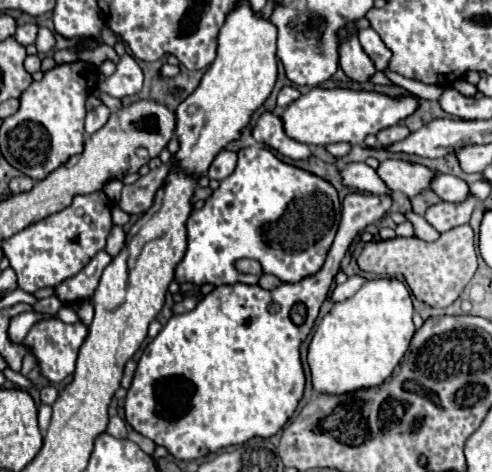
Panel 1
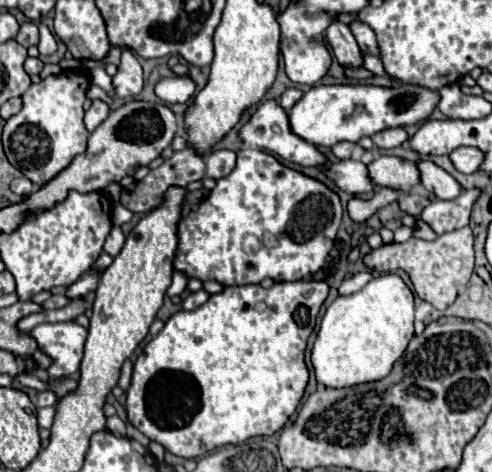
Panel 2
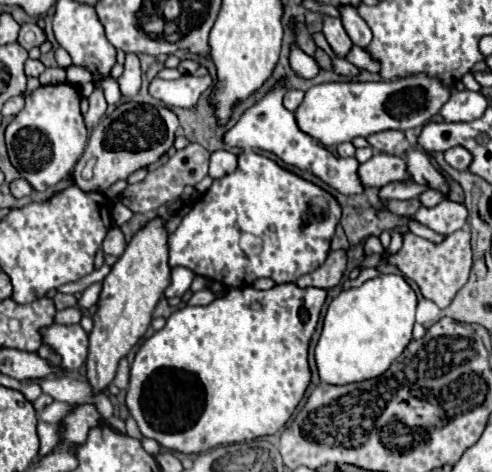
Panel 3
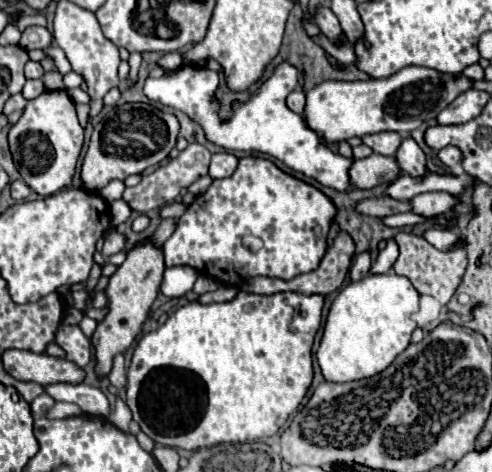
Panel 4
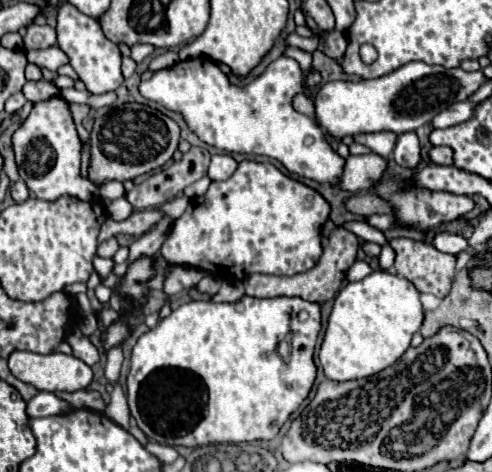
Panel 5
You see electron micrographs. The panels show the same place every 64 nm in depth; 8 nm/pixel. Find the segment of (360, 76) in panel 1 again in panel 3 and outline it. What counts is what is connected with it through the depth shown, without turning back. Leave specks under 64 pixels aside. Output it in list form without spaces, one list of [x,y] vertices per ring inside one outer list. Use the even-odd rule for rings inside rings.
[[[326,16],[324,22],[322,22],[322,34],[326,36],[334,54],[340,56],[340,58],[344,58],[346,52],[352,48],[352,40],[348,40],[348,34],[344,32],[344,26],[340,24],[340,18]]]

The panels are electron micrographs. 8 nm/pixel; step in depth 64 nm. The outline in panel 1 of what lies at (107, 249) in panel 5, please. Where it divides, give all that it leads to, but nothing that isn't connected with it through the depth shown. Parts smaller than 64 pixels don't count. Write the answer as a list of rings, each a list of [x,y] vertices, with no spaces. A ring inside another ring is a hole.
[[[114,226],[106,242],[106,252],[110,256],[116,256],[122,250],[122,246],[124,246],[124,230],[120,226]]]

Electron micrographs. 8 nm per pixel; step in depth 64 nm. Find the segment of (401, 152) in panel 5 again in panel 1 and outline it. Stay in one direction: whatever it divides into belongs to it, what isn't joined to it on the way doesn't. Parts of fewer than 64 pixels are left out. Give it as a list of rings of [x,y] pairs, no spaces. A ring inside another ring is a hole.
[[[434,170],[430,188],[438,194],[440,200],[446,200],[446,202],[462,202],[468,196],[468,184],[464,180],[450,174],[442,174],[438,170]]]

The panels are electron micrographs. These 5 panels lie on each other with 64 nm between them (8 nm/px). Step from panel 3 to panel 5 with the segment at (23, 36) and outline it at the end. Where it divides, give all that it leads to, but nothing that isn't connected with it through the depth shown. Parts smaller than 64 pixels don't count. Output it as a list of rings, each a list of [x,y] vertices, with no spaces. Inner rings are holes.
[[[32,24],[32,28],[28,28],[28,32],[24,36],[24,46],[26,46],[26,50],[56,46],[56,30],[48,24],[44,24],[44,26]]]

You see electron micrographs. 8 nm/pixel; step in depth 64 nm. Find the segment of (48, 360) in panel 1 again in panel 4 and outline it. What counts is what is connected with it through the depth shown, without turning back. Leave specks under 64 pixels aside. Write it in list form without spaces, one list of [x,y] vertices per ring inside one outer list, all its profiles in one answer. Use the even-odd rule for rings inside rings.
[[[62,324],[60,332],[56,332],[56,344],[66,350],[68,360],[76,360],[76,364],[86,366],[92,362],[92,342],[84,336],[80,326]]]

